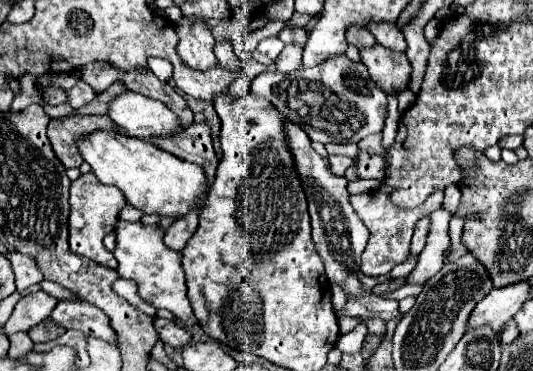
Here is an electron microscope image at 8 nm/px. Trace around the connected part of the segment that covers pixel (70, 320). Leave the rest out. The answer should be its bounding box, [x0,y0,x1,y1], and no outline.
[51,300,117,346]

